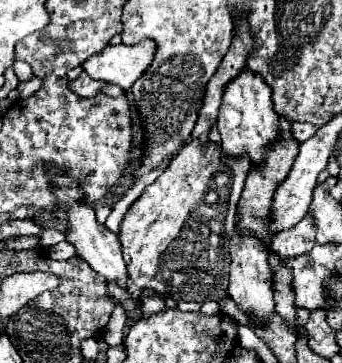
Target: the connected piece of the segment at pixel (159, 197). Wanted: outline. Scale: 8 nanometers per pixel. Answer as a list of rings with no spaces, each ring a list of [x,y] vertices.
[[[192,139],[188,145],[180,149],[178,155],[172,157],[166,171],[144,189],[140,199],[134,201],[134,205],[124,215],[124,221],[120,225],[120,243],[122,243],[122,255],[128,265],[128,289],[130,295],[120,289],[114,283],[108,283],[108,297],[114,297],[122,301],[124,309],[130,311],[134,307],[132,299],[140,297],[140,291],[144,287],[154,289],[156,295],[172,297],[174,301],[222,301],[228,299],[228,271],[230,271],[230,239],[234,235],[234,215],[236,215],[236,203],[240,199],[244,179],[250,171],[250,163],[246,159],[226,159],[222,155],[220,143],[208,141],[198,143],[198,139]]]

